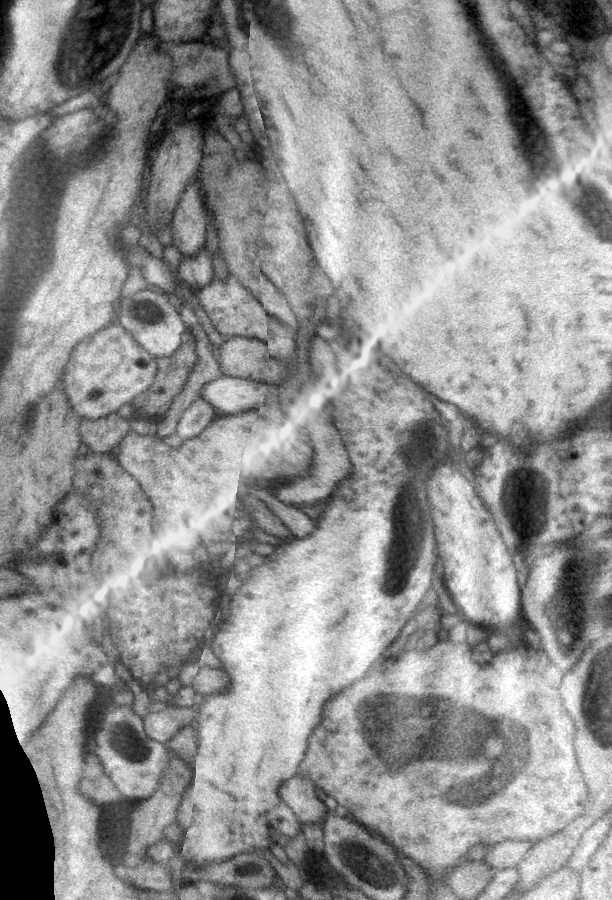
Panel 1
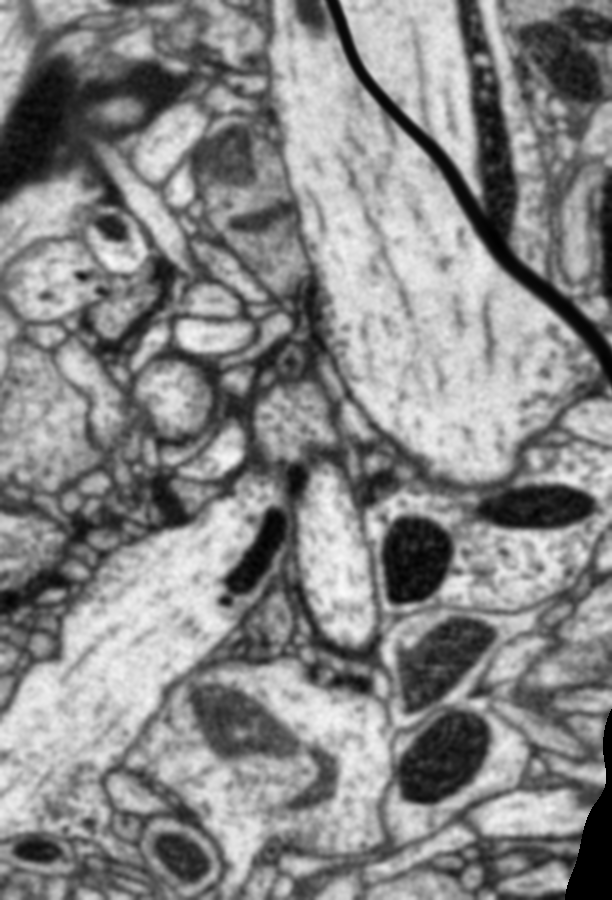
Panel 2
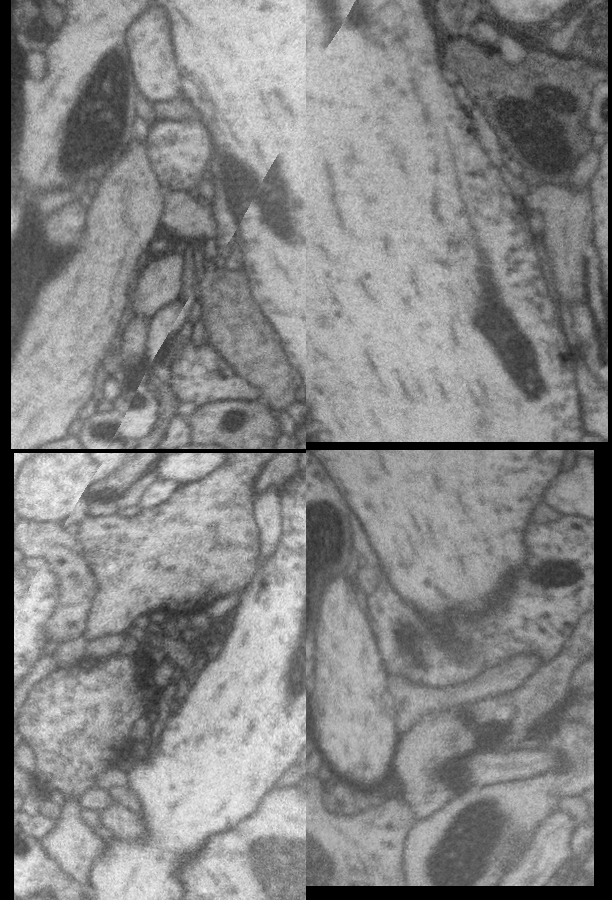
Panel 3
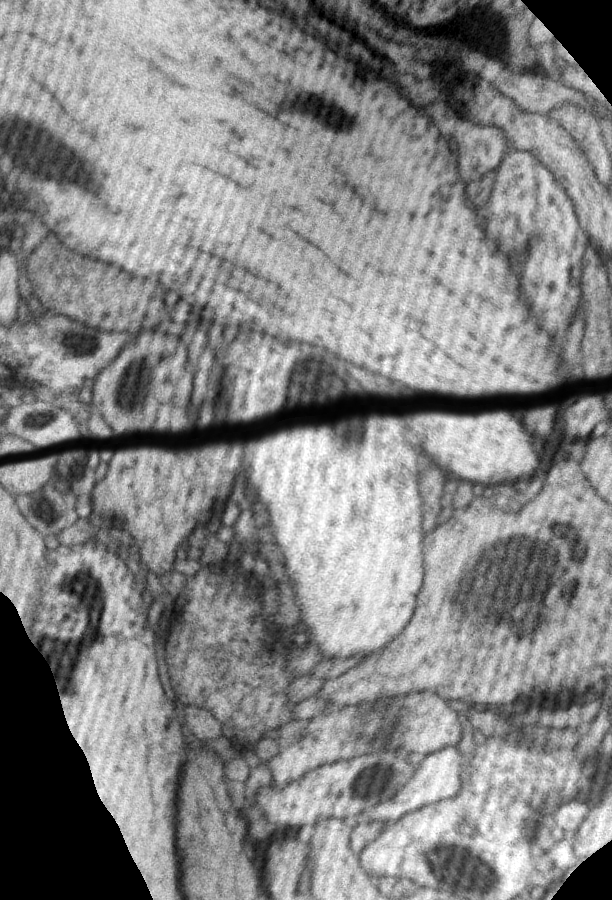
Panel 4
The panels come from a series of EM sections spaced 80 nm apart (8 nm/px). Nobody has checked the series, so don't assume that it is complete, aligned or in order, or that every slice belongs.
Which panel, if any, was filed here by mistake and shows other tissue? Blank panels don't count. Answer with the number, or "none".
none

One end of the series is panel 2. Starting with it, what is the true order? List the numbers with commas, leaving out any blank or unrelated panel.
2, 1, 3, 4

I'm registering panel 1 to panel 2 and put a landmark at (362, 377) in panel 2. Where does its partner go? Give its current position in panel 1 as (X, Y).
(429, 361)

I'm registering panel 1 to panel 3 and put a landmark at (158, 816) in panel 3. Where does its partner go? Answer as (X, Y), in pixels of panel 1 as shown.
(260, 683)

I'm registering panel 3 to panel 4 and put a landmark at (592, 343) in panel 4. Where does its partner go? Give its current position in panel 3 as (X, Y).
(552, 672)

